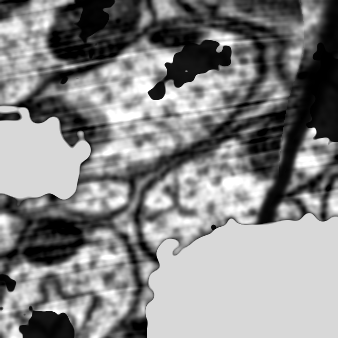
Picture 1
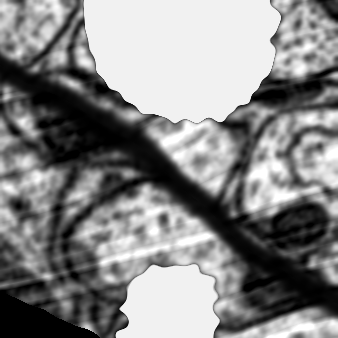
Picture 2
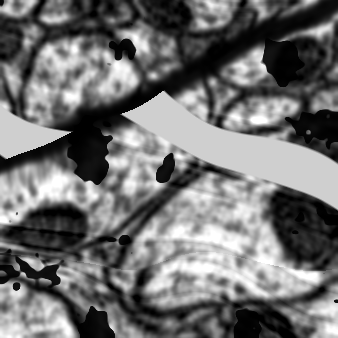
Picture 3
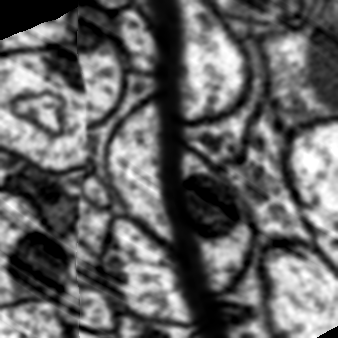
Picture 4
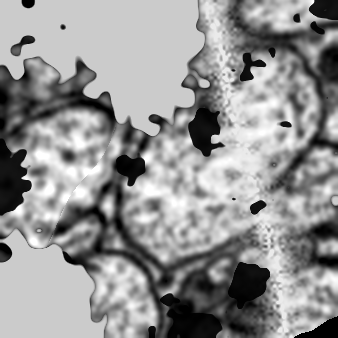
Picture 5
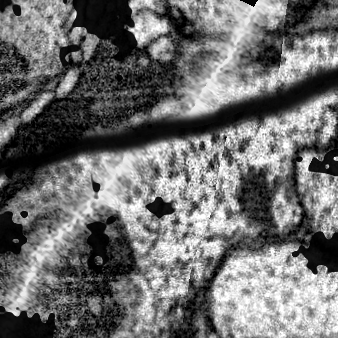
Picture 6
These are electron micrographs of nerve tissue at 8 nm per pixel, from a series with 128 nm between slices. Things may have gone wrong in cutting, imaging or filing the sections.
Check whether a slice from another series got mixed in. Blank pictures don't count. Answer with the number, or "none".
6

